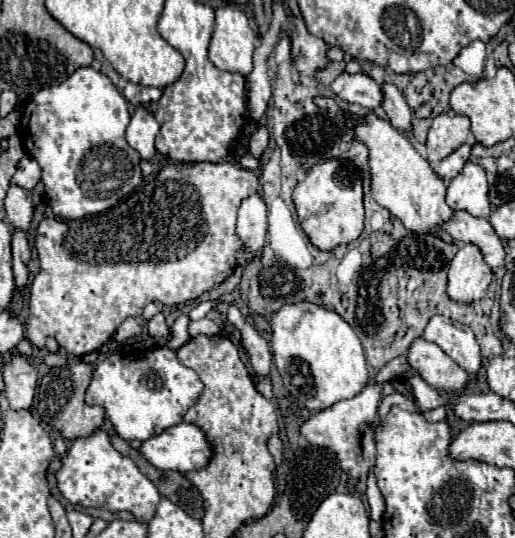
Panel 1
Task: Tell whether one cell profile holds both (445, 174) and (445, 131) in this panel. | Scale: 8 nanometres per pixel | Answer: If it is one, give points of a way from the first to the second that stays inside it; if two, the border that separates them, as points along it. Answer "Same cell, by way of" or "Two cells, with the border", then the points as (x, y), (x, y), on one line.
Two cells, with the border (433, 165), (448, 157), (453, 151), (459, 149), (461, 145), (470, 142)

